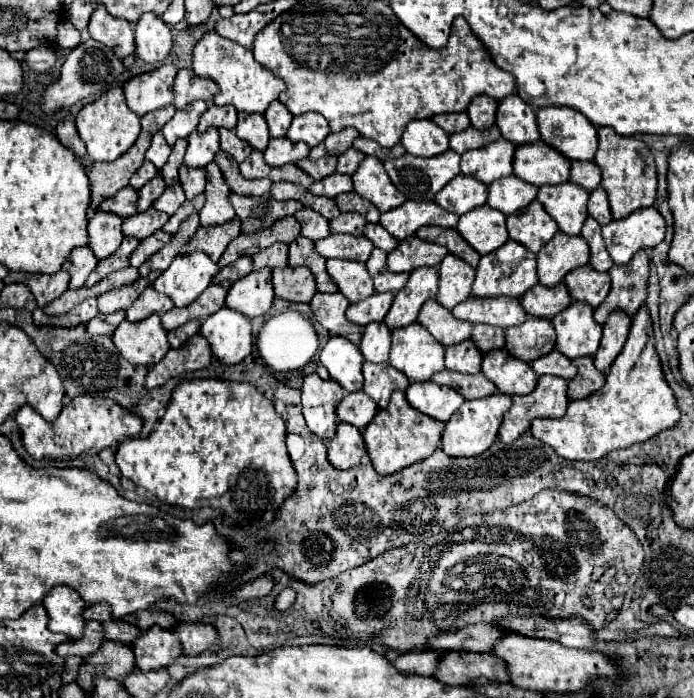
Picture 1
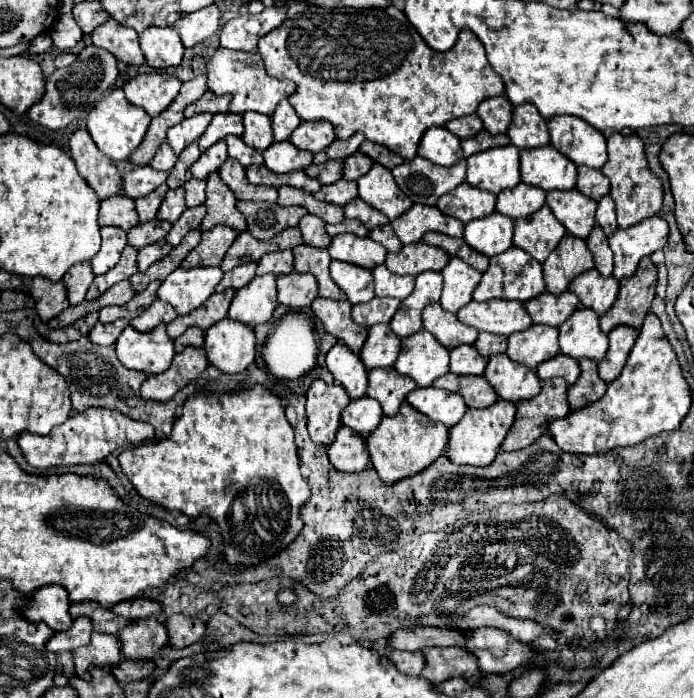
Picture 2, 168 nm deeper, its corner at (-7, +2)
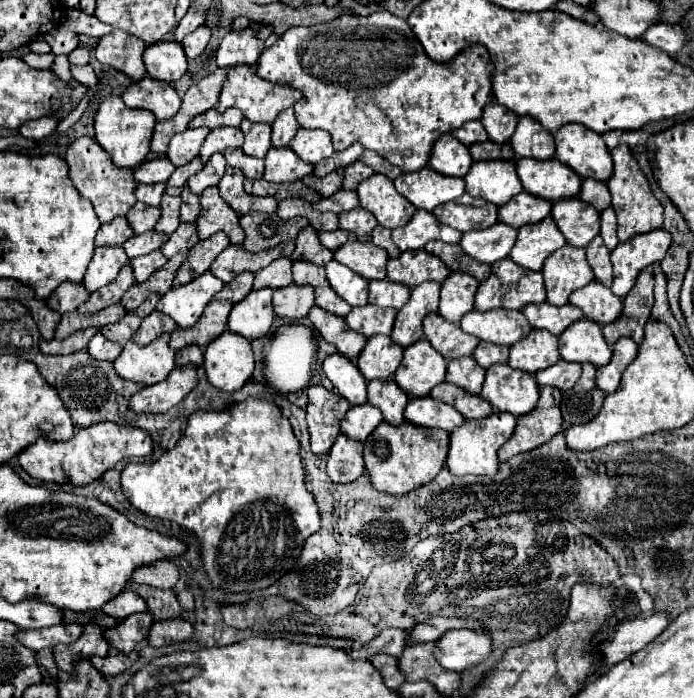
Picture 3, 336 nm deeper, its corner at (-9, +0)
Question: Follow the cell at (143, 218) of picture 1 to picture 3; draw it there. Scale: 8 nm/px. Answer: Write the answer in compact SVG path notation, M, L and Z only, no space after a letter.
M155 229L149 231L149 233L141 233L141 235L133 235L129 241L125 241L123 249L127 253L129 259L133 257L139 257L139 255L147 255L155 249L159 249L169 237L165 233L157 233Z

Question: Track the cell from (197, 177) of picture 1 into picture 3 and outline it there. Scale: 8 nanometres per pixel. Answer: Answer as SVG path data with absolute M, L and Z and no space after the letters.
M183 193L183 205L181 205L181 221L183 223L191 223L197 221L197 215L201 211L199 205L199 195L197 193Z

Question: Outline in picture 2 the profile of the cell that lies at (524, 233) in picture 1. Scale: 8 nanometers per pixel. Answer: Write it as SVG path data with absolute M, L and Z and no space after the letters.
M543 205L531 217L523 217L515 221L513 245L527 251L533 259L543 263L563 235L565 235L565 227L555 219L551 209Z

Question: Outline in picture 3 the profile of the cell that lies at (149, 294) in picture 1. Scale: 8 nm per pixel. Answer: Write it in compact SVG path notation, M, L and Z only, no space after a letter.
M153 311L149 317L145 317L145 321L141 321L139 329L135 331L133 339L139 345L147 345L151 343L155 337L159 337L161 333L171 333L177 329L177 323L173 319L169 319L165 313L161 311Z

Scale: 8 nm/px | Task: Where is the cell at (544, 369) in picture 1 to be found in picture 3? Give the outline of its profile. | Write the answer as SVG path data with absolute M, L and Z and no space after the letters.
M559 359L553 367L547 367L547 369L535 373L535 379L537 379L539 387L553 385L561 391L571 389L577 383L579 377L581 377L581 365L569 363L569 361L563 361L563 359Z

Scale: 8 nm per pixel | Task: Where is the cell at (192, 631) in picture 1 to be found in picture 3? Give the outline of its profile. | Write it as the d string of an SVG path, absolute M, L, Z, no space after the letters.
M165 619L165 621L157 621L151 629L149 629L149 637L147 643L151 647L163 647L163 645L171 645L171 643L179 643L179 641L187 641L193 637L193 625L185 619Z

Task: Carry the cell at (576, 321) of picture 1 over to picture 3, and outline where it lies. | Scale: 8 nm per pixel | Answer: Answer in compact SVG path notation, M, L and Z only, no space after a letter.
M583 317L559 335L559 353L565 361L593 363L595 367L607 365L611 359L611 347L605 343L601 325Z

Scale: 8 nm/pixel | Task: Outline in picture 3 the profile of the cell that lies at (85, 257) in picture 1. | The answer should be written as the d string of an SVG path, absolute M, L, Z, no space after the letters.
M65 281L61 283L61 289L57 287L57 291L47 299L47 305L59 313L67 313L67 311L75 311L87 299L89 299L89 291L85 289L83 283Z

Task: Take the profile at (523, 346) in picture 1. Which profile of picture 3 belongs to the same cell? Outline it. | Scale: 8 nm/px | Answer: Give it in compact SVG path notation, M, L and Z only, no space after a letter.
M533 329L511 347L509 365L527 373L537 373L559 361L557 337L545 329Z

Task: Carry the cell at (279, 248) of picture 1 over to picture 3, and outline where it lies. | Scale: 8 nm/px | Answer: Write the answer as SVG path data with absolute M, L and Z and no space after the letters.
M279 257L271 265L267 265L265 269L255 273L253 287L255 289L261 289L261 287L279 289L279 287L291 285L291 283L293 283L293 277L291 277L291 259L289 257Z

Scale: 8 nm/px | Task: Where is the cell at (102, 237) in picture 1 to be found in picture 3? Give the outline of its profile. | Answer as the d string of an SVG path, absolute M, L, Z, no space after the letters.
M121 245L97 247L93 261L89 263L89 269L83 277L83 285L87 287L87 291L95 291L111 283L117 277L119 269L125 265L125 261L127 261L127 255Z

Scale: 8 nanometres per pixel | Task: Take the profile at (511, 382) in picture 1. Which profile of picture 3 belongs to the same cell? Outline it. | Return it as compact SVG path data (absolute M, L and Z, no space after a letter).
M495 363L487 369L481 397L495 409L509 411L519 417L537 405L539 385L535 375L511 369L507 363Z

